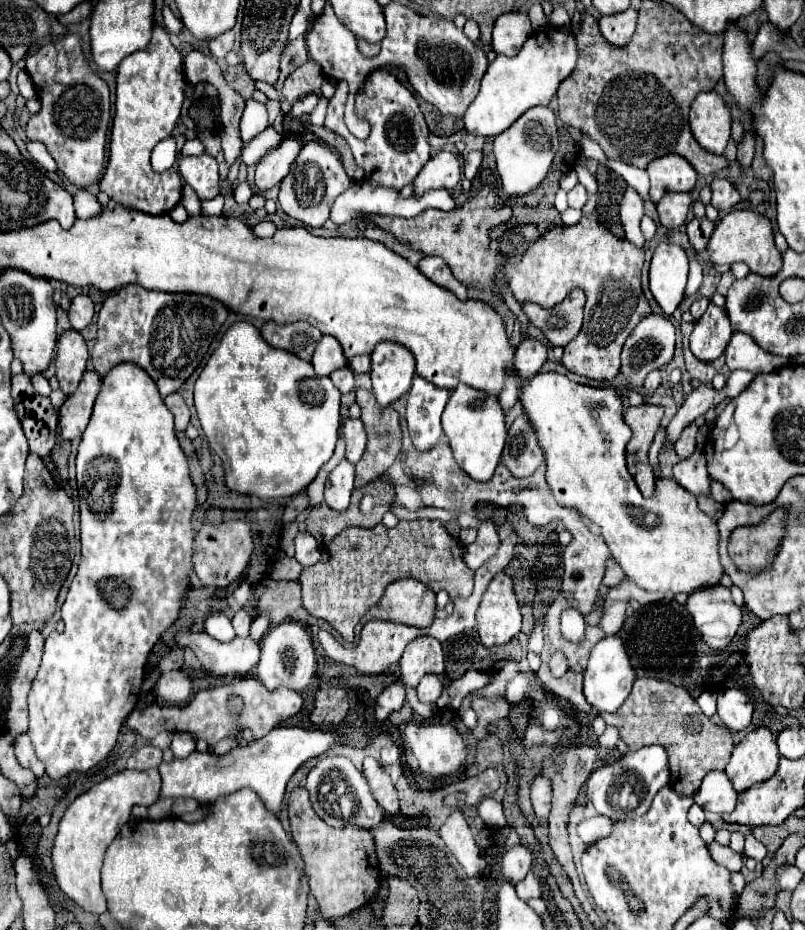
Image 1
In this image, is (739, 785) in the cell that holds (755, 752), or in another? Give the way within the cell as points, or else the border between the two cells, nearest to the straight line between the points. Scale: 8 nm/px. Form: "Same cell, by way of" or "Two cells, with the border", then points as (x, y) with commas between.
Same cell, by way of (747, 775)

